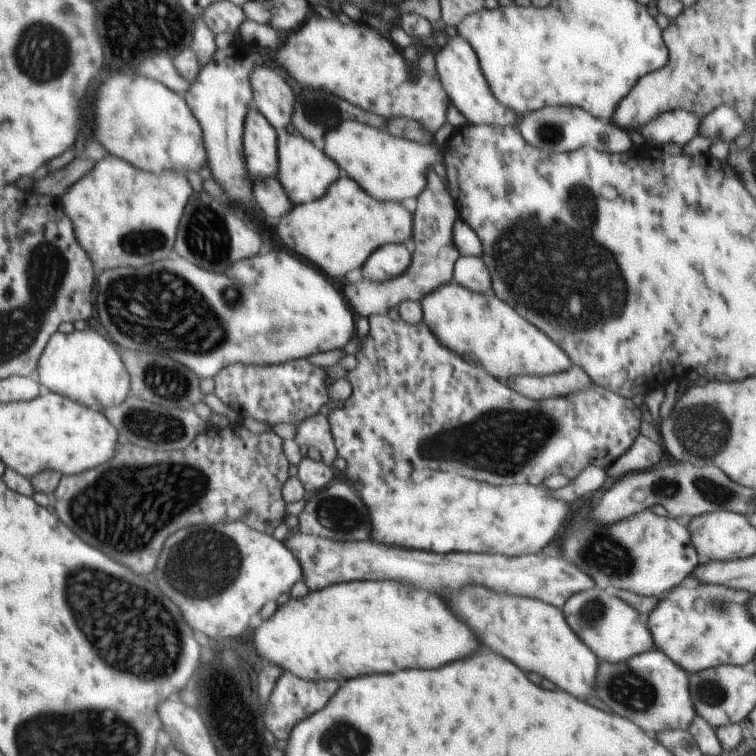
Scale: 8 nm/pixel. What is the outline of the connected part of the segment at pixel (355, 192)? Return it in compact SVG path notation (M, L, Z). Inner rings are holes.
M342 172L318 201L294 205L276 224L276 236L286 248L290 244L290 250L316 264L330 278L342 278L348 272L362 268L370 256L368 252L390 242L411 238L413 214L400 203L379 201L368 196Z

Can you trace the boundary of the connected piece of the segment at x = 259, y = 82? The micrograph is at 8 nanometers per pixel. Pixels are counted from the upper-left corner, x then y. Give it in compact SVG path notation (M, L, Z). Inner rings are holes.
M256 65L249 74L252 104L262 116L276 129L291 127L294 114L295 90L274 67Z

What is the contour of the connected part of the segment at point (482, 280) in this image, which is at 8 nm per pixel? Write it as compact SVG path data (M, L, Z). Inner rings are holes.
M459 256L455 260L453 280L460 284L460 286L472 290L472 292L476 292L476 286L478 286L480 294L490 292L488 268L486 268L486 264L480 258L476 260L476 256L469 256L468 258L466 256L460 258Z

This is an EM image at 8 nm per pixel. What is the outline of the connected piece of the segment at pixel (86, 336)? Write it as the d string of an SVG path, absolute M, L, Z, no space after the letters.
M90 328L82 331L74 330L69 334L59 331L53 334L38 359L35 372L34 377L40 385L45 386L56 394L65 395L69 399L73 399L91 409L110 409L113 406L118 406L118 404L122 404L126 400L126 396L130 392L130 378L128 378L128 372L126 372L126 368L124 368L124 364L120 360L120 354L118 354L116 346Z

